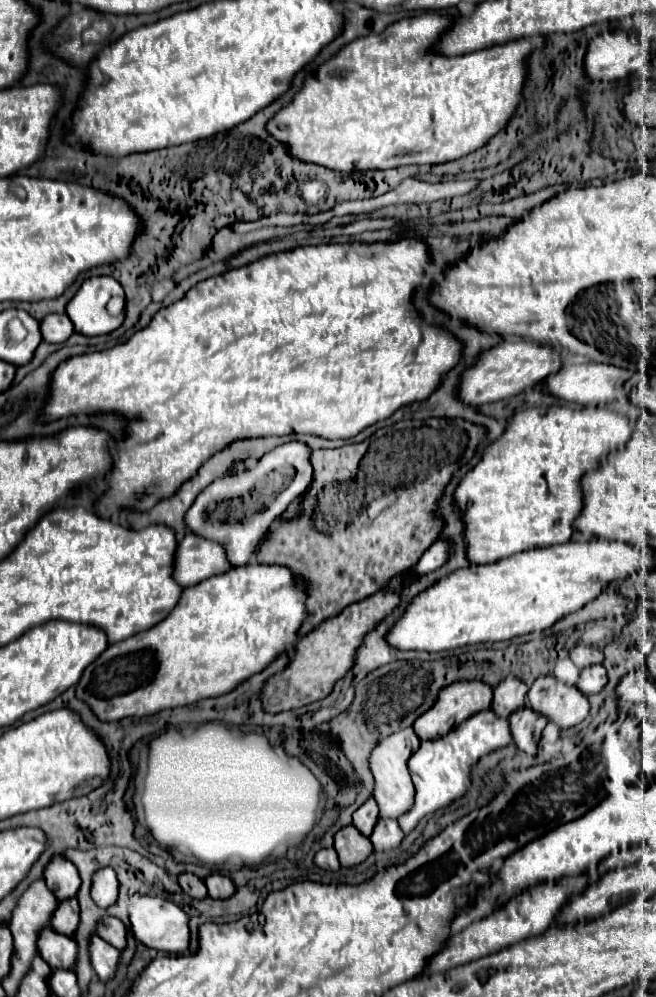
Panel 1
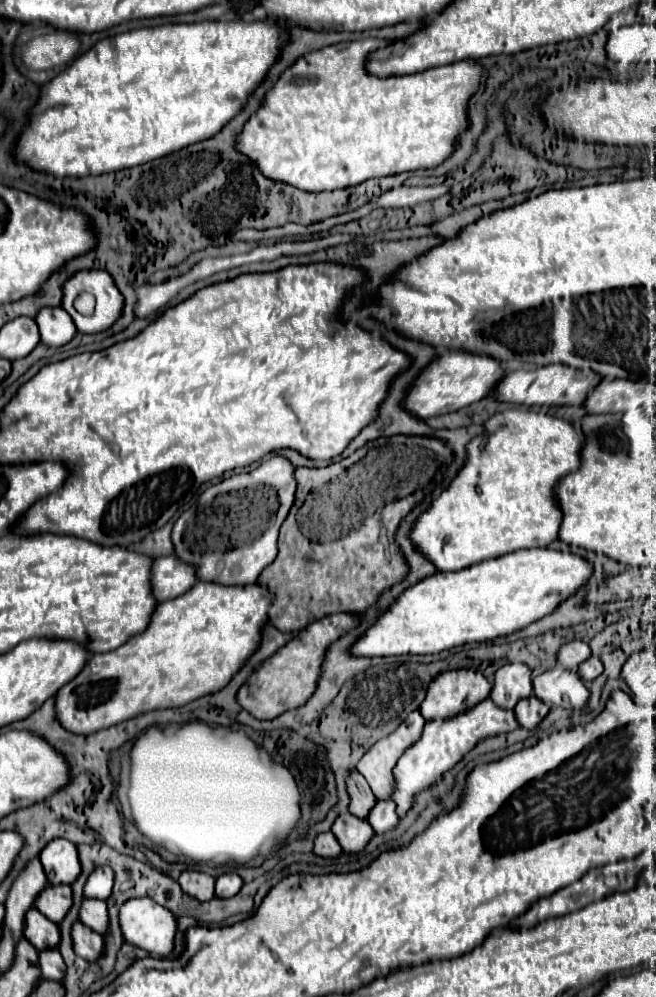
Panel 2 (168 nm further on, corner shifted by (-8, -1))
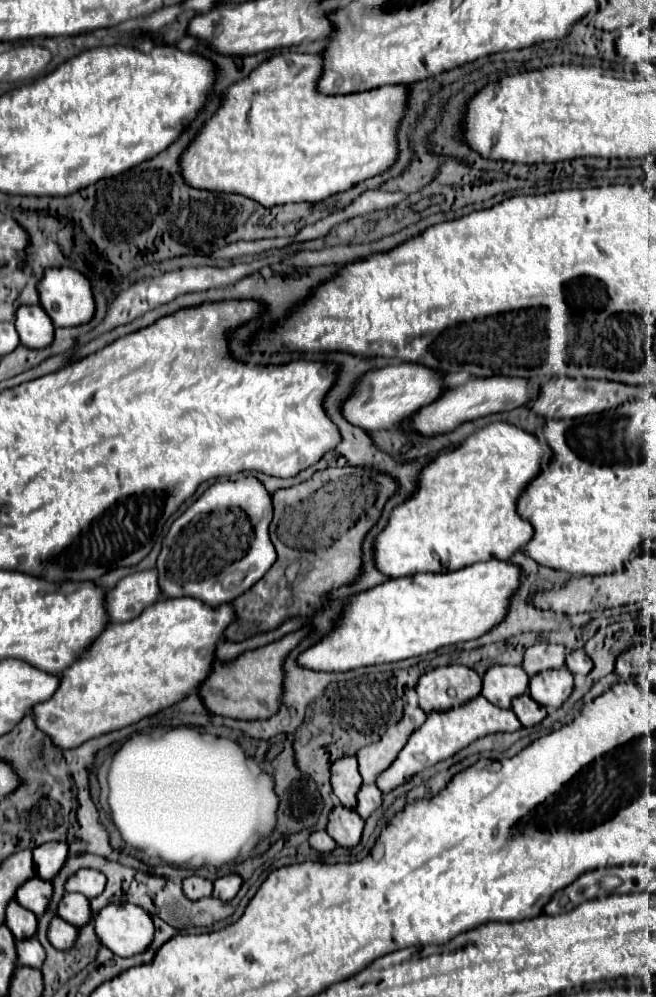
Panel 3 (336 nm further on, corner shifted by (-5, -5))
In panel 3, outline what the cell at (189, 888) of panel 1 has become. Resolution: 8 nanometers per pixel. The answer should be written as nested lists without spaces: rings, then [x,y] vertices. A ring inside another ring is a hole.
[[[195,875],[183,879],[183,893],[191,901],[211,897],[211,889],[213,889],[213,883],[207,881],[207,879],[201,879],[201,877],[195,877]]]

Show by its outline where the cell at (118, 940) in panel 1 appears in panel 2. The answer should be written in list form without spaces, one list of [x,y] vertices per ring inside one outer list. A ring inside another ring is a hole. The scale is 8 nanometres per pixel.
[[[86,899],[80,905],[80,915],[78,919],[90,927],[96,933],[104,933],[108,929],[108,913],[106,913],[106,903],[100,899]]]

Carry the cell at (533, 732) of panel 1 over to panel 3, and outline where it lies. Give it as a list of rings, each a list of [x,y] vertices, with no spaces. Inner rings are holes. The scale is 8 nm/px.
[[[529,693],[515,697],[511,709],[513,709],[513,713],[517,715],[517,719],[521,721],[523,727],[533,727],[533,725],[541,723],[547,715],[547,709],[543,705],[535,703]]]

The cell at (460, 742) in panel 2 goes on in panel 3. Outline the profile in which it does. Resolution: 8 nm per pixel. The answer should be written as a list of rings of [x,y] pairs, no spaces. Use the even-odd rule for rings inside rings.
[[[479,695],[475,701],[469,701],[469,703],[461,705],[461,707],[455,707],[455,711],[429,713],[427,721],[409,737],[407,745],[403,747],[403,751],[399,753],[399,757],[391,763],[391,767],[387,767],[377,777],[377,787],[385,795],[385,793],[393,791],[395,787],[403,785],[413,775],[425,771],[427,767],[433,767],[439,761],[445,761],[445,759],[453,757],[455,753],[459,753],[461,749],[465,749],[469,743],[473,743],[473,741],[477,741],[477,739],[481,739],[485,735],[491,735],[491,733],[517,731],[517,729],[521,729],[521,723],[515,717],[515,713],[495,707],[493,703],[489,703],[487,699],[483,699],[483,695]]]

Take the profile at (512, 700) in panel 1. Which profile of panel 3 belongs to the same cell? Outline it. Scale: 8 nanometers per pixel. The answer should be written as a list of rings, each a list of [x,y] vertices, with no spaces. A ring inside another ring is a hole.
[[[495,665],[483,675],[481,695],[501,709],[511,707],[511,699],[527,691],[529,677],[521,667]]]

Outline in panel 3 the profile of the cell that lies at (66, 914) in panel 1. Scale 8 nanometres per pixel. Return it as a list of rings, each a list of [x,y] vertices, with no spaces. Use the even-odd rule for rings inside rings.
[[[39,877],[29,879],[17,891],[17,903],[23,905],[25,909],[33,911],[37,917],[41,917],[47,911],[51,897],[53,897],[51,881],[45,881],[45,879],[39,879]]]

